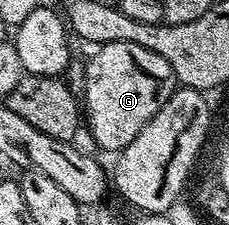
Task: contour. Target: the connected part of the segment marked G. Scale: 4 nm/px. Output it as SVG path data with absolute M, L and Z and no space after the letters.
M127 41L103 43L89 59L85 67L85 99L83 95L83 119L89 123L89 135L105 151L119 153L159 113L159 109L173 96L179 84L171 65L143 49L143 45L131 45Z

